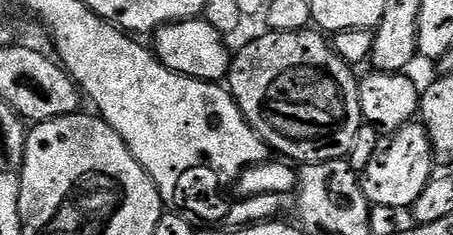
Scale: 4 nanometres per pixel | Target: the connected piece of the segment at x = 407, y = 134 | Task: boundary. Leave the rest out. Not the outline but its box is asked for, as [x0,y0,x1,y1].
[362,121,434,209]

